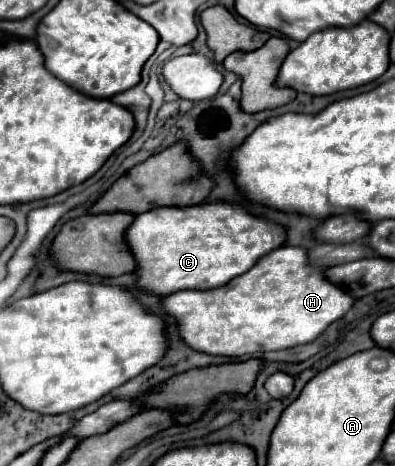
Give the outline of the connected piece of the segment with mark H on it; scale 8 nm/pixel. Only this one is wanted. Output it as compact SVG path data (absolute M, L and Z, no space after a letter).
M282 246L268 256L260 258L254 268L246 274L236 276L228 284L212 290L180 290L164 298L164 308L178 320L180 336L184 342L206 354L220 356L242 356L268 350L284 350L296 344L292 342L314 342L332 322L340 320L352 306L352 298L344 288L336 286L326 278L326 268L310 268L306 264L306 248L302 246Z

